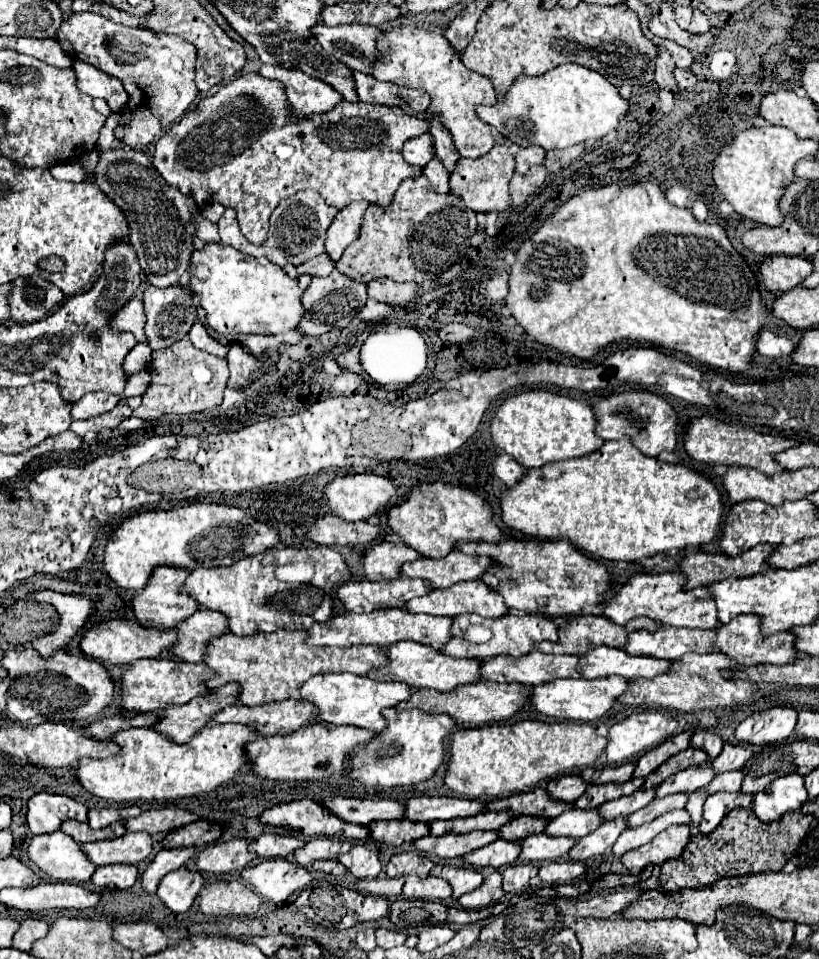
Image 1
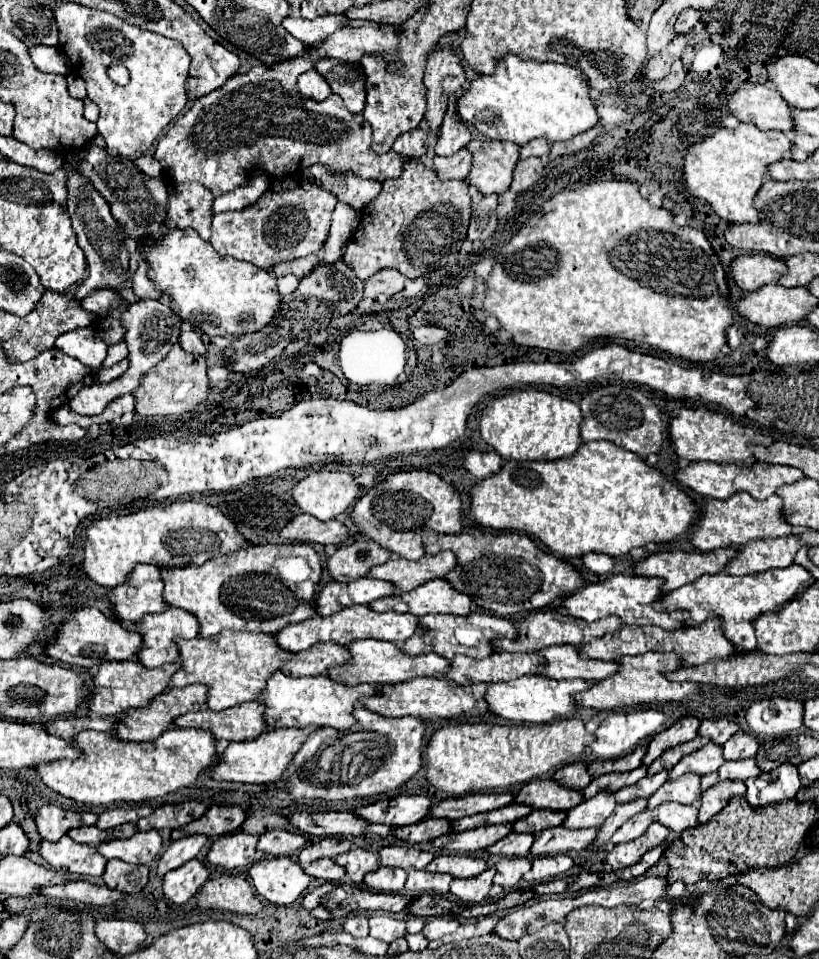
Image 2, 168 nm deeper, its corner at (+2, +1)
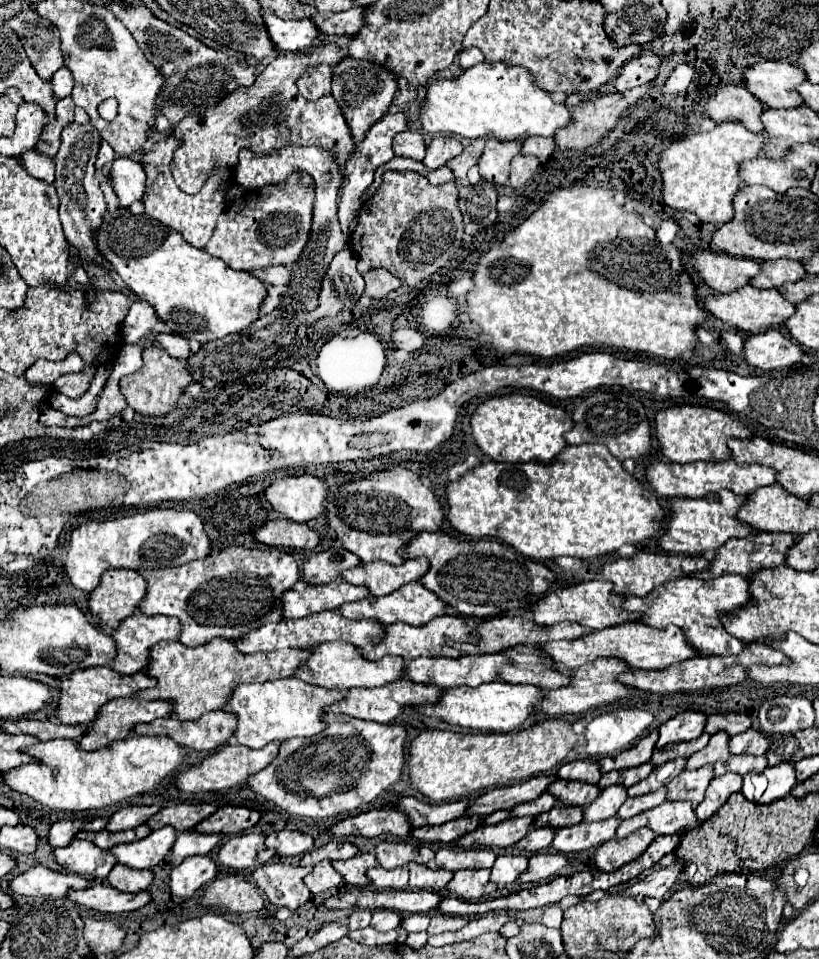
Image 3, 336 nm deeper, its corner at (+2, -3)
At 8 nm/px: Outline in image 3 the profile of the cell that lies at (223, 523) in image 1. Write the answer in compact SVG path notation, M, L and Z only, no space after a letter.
M146 510L134 516L122 516L104 522L86 522L72 530L68 554L64 562L66 576L80 590L94 590L100 576L110 568L170 568L210 554L210 540L202 530L202 522L188 510Z

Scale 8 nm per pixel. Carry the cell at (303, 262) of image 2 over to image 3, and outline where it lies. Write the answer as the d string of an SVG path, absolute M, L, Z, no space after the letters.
M270 266L270 268L258 268L250 272L264 284L286 284L290 280L290 272L286 266Z

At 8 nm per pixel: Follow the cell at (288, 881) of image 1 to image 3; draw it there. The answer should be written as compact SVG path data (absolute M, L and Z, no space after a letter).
M276 862L258 866L252 872L252 878L274 906L286 906L290 910L296 910L310 898L310 890L304 884L304 876L308 872L310 866L304 868Z

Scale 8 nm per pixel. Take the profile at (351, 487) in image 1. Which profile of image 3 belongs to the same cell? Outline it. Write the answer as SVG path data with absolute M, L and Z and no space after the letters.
M286 476L274 480L264 496L270 506L292 522L308 522L322 514L328 488L314 476Z

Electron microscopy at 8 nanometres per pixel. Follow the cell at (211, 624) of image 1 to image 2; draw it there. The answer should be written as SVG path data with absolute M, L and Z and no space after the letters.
M168 608L162 614L150 614L140 622L144 646L138 656L146 668L158 668L180 658L174 638L198 638L198 618L188 610Z

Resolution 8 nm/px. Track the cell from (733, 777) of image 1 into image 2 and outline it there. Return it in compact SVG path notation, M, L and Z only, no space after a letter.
M746 758L746 760L736 760L736 762L724 762L722 764L722 774L720 780L740 780L746 782L752 776L758 776L760 768L756 766L754 758Z

